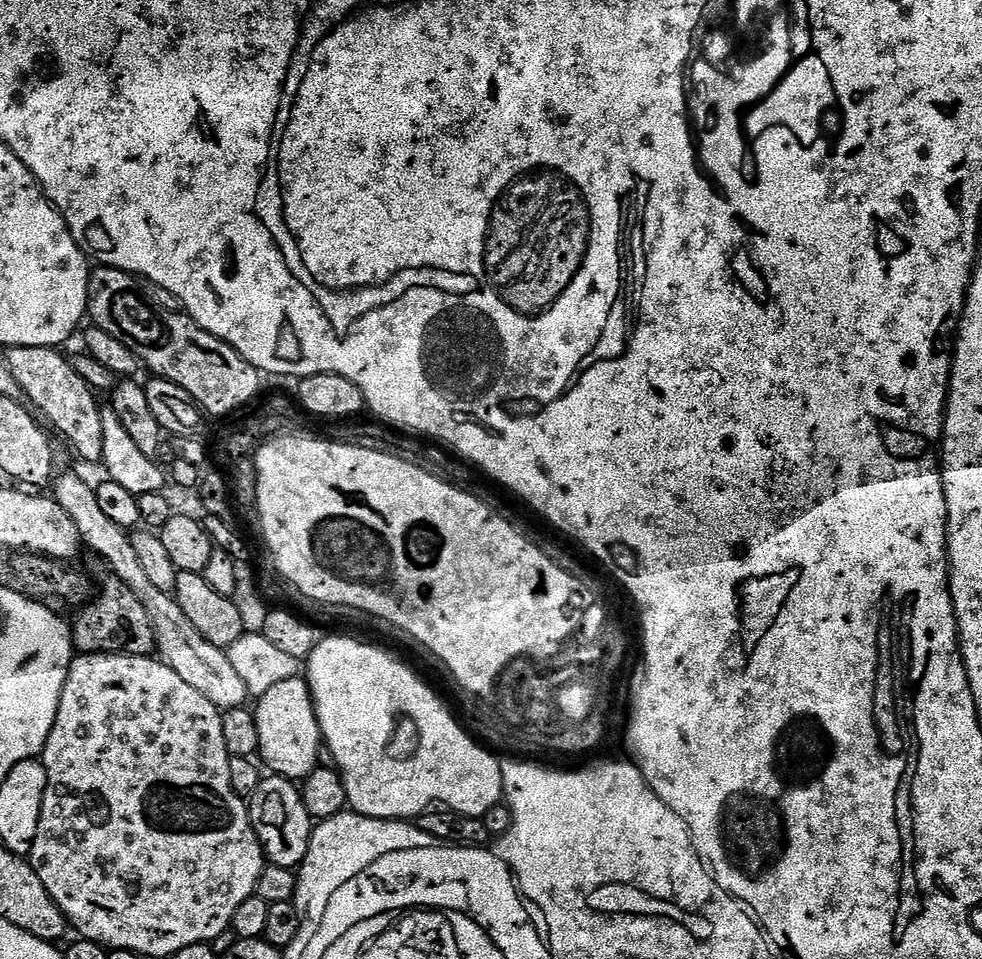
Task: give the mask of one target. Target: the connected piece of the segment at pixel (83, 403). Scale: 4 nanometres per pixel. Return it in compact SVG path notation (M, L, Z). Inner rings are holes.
M10 348L7 349L8 369L14 378L14 382L20 387L21 393L72 443L72 448L84 460L101 459L102 450L102 411L96 405L93 389L89 384L78 376L72 369L67 359L60 357L61 353L55 348Z

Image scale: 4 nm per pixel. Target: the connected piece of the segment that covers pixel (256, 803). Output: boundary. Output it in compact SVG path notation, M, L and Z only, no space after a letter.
M272 774L261 779L259 786L252 789L247 800L248 820L253 828L251 831L267 863L277 868L290 869L303 865L305 849L296 848L296 827L299 826L300 819L305 819L306 813L297 785L282 776Z

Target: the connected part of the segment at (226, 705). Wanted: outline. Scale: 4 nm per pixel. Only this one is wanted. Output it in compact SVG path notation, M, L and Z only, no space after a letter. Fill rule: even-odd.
M57 475L54 480L56 503L60 504L62 510L74 522L74 526L80 532L81 541L87 547L89 544L112 567L111 575L126 585L148 611L148 616L152 619L152 629L156 632L155 651L159 659L169 664L174 674L178 674L178 678L186 682L186 686L194 686L194 690L198 690L198 694L202 694L202 698L206 698L216 708L231 710L247 705L247 700L250 699L249 690L234 674L225 649L215 648L213 644L206 642L206 638L202 638L202 634L198 634L198 630L190 626L186 614L182 614L182 608L175 595L158 590L157 586L146 578L129 535L102 514L95 491L90 484L88 488L87 482L79 480L76 476L59 476Z

